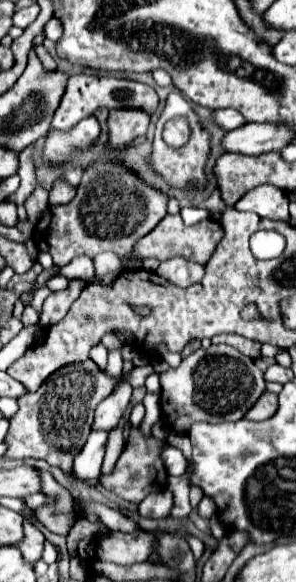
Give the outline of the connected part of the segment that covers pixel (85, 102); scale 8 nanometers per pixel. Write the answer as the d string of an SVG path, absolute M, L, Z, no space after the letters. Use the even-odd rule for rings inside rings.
M88 73L72 75L68 81L68 87L66 87L66 93L62 97L62 103L52 119L52 127L62 129L62 131L72 129L84 117L94 115L94 111L100 107L106 107L106 109L138 107L138 109L148 109L152 113L158 107L158 95L150 85L138 83L138 81L116 79L116 77L108 77L108 75L88 75Z

